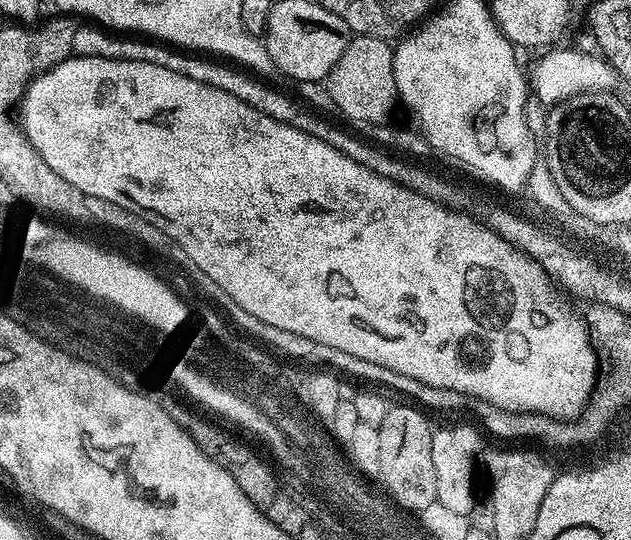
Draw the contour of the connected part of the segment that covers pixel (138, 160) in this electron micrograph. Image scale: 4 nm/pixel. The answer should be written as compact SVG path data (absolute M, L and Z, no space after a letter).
M69 56L64 61L59 62L57 66L51 66L49 70L44 70L38 77L29 82L28 89L25 90L23 98L18 103L18 121L20 131L28 137L30 144L38 152L38 156L42 156L42 160L46 160L46 164L50 164L50 168L54 168L54 172L58 172L58 176L62 176L67 182L74 184L74 188L78 188L86 196L103 196L103 198L109 198L110 204L132 206L134 207L134 212L148 214L148 219L150 219L151 223L155 223L162 232L168 234L178 244L188 246L190 260L194 260L198 264L198 268L202 268L202 272L206 276L210 276L210 280L214 280L214 284L224 286L224 290L228 290L230 300L240 302L240 306L244 306L247 310L252 310L252 315L257 317L258 320L266 324L274 324L274 328L294 332L294 336L302 336L306 340L317 342L319 346L334 348L338 352L346 352L350 356L358 356L358 360L370 360L370 364L385 366L402 376L410 376L422 384L430 384L434 388L442 388L443 390L462 392L472 398L480 398L483 402L489 402L510 412L545 414L559 420L572 420L580 414L592 395L598 379L598 373L596 373L597 351L590 345L589 333L585 323L579 317L576 319L574 315L567 314L562 307L555 306L552 303L551 286L554 286L554 282L539 262L533 261L519 246L513 245L512 242L492 230L489 225L485 225L467 213L460 213L441 206L440 203L430 200L410 188L400 186L389 178L378 176L378 172L370 172L370 168L350 160L350 156L338 152L338 148L326 144L326 140L318 140L318 136L310 136L290 124L282 124L278 120L266 116L262 112L258 112L256 108L250 108L242 100L238 100L236 96L230 96L230 92L222 92L222 88L210 88L210 84L190 80L190 76L170 72L170 68L162 68L162 64L146 64L142 60Z

